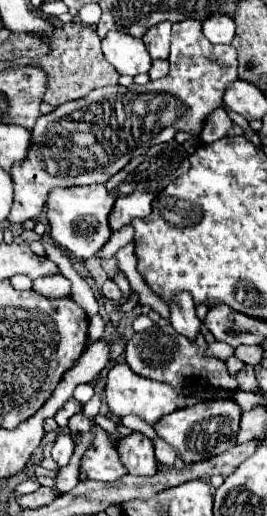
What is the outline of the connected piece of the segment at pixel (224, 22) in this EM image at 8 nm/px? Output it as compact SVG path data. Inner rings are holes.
M210 16L202 24L202 30L212 44L230 44L234 38L234 20L230 16Z

